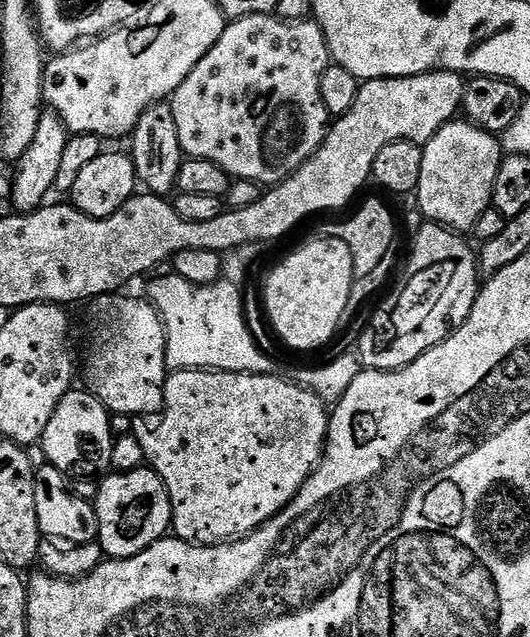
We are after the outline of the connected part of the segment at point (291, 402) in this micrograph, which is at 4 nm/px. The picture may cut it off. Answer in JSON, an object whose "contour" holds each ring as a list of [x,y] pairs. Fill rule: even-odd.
{"contour":[[[179,369],[167,376],[160,416],[157,418],[158,426],[149,429],[146,425],[138,425],[134,429],[134,437],[138,440],[143,455],[146,456],[145,464],[157,473],[170,496],[172,507],[170,524],[173,536],[193,545],[221,545],[227,541],[247,537],[249,533],[256,531],[263,523],[272,520],[280,510],[286,508],[322,460],[322,450],[326,447],[326,432],[330,426],[327,402],[305,385],[299,385],[297,380],[285,381],[278,376],[268,373],[219,373],[209,369]]]}

